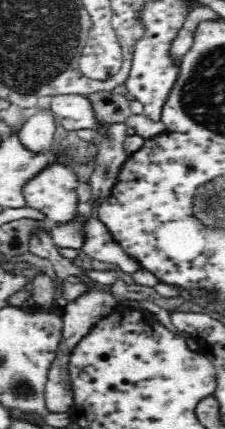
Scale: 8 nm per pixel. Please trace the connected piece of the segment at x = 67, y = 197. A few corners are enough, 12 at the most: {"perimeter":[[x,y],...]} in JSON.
{"perimeter":[[58,162],[35,173],[22,201],[51,221],[78,211],[77,174]]}

